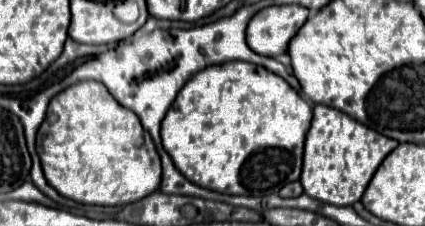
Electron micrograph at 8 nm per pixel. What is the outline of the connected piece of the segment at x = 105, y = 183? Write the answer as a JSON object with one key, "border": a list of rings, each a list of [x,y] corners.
{"border":[[[80,81],[60,91],[48,105],[46,119],[36,135],[36,153],[42,163],[46,181],[62,195],[84,205],[126,205],[160,187],[160,157],[152,143],[150,133],[140,125],[140,119],[108,95],[108,89],[98,81]]]}

